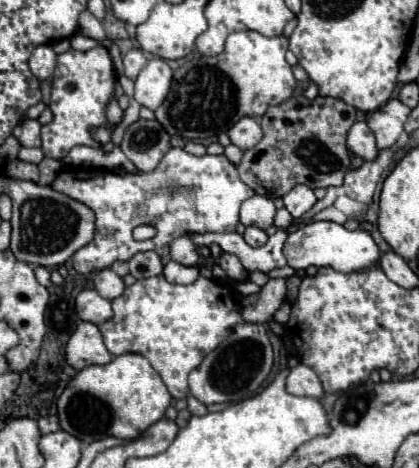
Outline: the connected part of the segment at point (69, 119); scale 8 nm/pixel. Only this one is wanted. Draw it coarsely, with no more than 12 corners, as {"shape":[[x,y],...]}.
{"shape":[[105,46],[57,56],[43,154],[99,146],[115,70]]}

